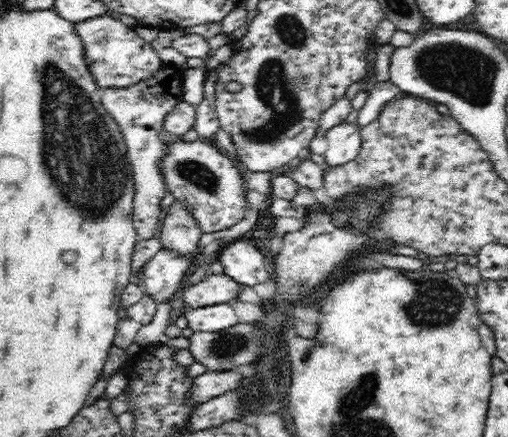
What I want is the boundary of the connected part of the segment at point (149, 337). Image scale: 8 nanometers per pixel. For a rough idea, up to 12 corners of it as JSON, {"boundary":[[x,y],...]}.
{"boundary":[[156,304],[152,322],[142,326],[134,343],[141,348],[165,344],[174,349],[189,349],[190,341],[182,335],[165,334],[171,304]]}

